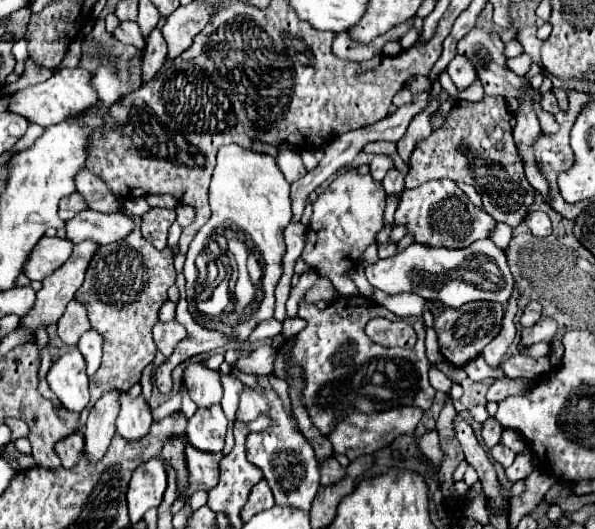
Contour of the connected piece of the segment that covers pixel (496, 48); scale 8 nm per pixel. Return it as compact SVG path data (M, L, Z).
M484 30L484 34L468 34L464 36L460 42L458 42L458 54L464 54L468 56L474 66L476 66L476 72L478 72L478 78L484 86L484 92L488 96L518 96L518 102L520 102L520 96L522 94L530 94L532 96L532 110L536 112L538 120L540 120L540 128L544 134L552 134L552 132L558 132L558 124L554 120L554 116L550 112L544 112L544 108L540 108L540 100L542 100L542 92L532 88L530 82L518 74L514 74L508 66L506 66L506 56L504 56L504 42L500 40L500 36L496 32L488 32Z

